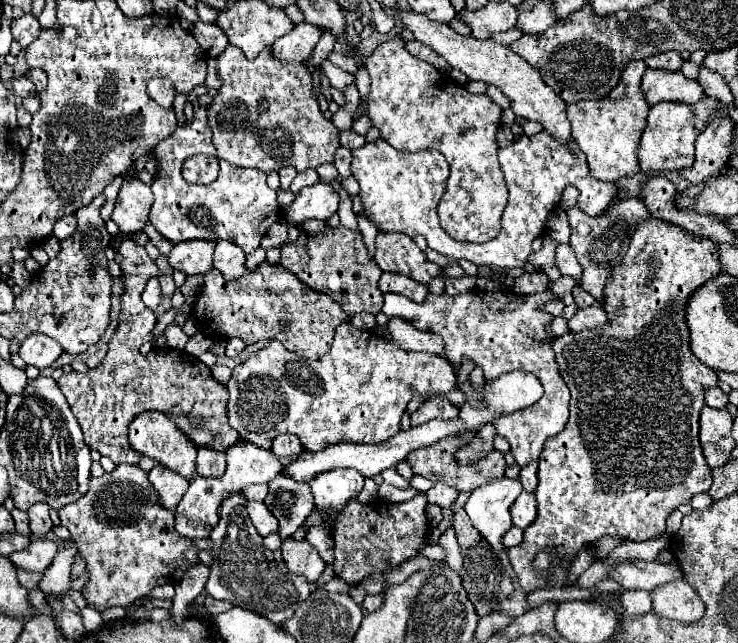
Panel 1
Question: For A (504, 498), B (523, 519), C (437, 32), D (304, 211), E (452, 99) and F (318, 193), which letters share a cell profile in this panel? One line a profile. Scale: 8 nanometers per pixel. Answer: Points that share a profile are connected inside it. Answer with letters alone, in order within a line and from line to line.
A
B
C
D F
E

